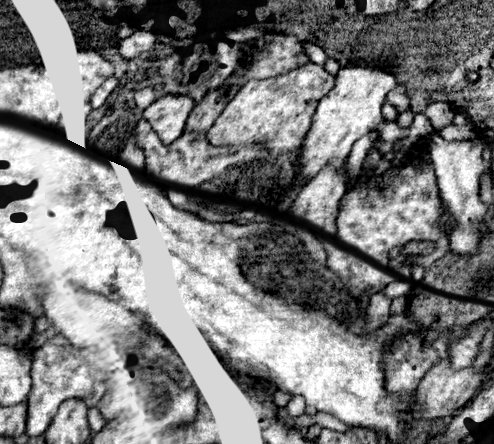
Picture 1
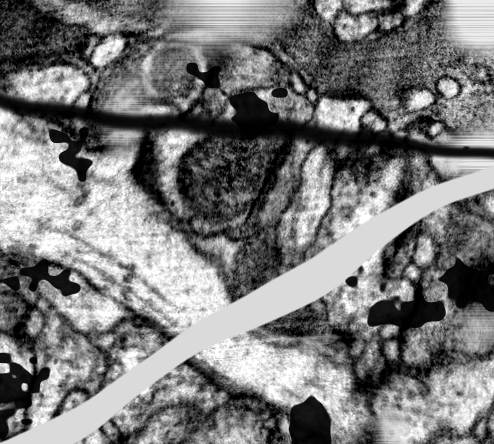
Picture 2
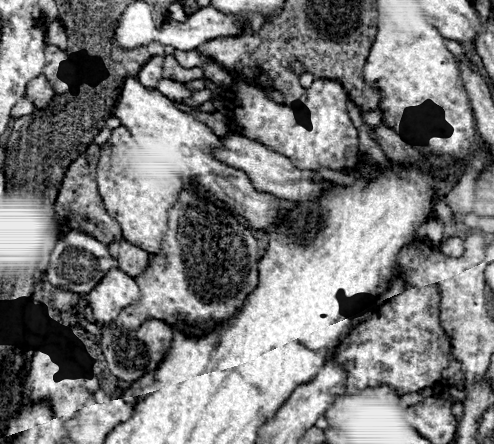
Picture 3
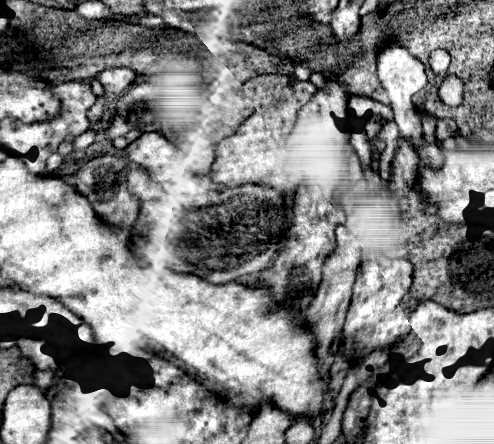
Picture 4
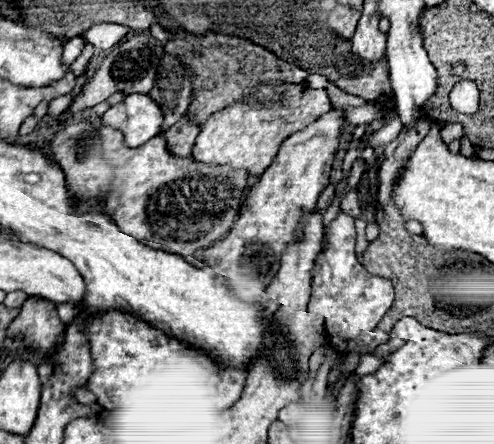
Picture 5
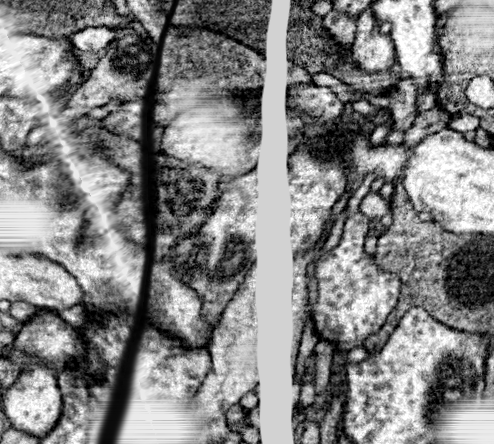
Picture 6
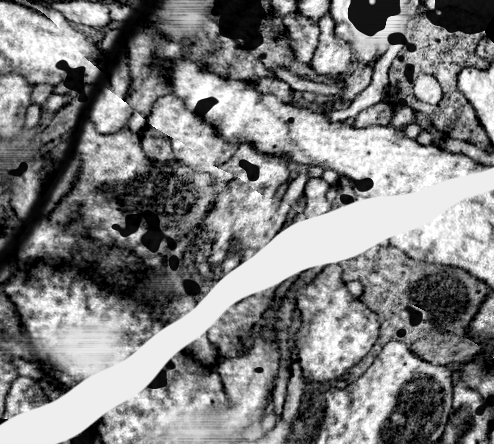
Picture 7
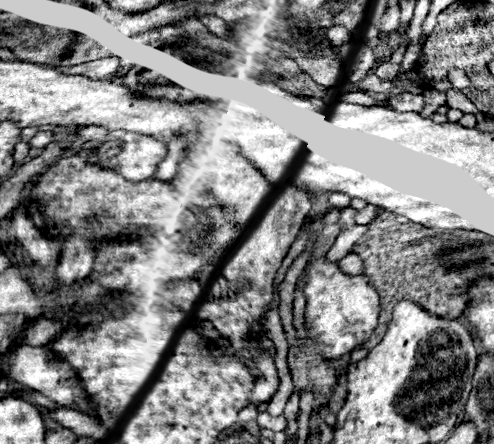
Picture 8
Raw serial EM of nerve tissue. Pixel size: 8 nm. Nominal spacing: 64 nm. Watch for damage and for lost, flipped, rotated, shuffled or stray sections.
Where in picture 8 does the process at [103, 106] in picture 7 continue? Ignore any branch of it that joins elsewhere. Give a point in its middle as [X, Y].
[131, 153]

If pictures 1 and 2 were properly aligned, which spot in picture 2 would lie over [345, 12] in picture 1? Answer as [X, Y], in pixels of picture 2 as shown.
[319, 29]

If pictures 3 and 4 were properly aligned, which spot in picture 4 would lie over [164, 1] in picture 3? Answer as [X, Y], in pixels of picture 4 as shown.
[435, 103]

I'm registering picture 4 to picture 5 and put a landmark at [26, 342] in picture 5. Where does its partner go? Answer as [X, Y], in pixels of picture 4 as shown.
[27, 375]

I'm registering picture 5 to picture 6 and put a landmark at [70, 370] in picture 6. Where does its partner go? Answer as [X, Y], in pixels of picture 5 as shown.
[50, 370]

